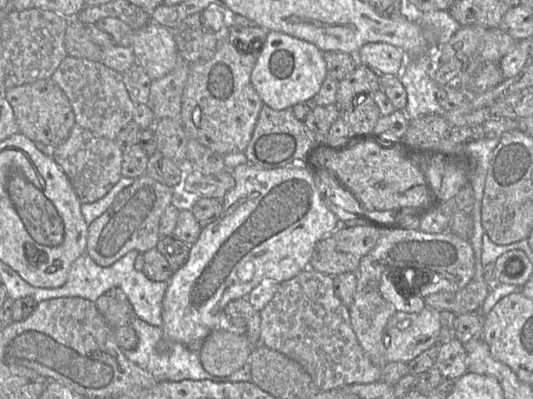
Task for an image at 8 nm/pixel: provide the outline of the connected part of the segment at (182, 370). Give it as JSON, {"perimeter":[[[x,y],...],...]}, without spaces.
{"perimeter":[[[134,318],[131,327],[138,337],[138,344],[134,350],[123,350],[128,360],[149,372],[157,382],[182,380],[211,380],[213,382],[251,381],[251,366],[247,362],[241,369],[229,376],[215,376],[209,374],[202,366],[199,352],[182,343],[171,342],[166,339],[161,327],[155,327],[147,322]]]}

